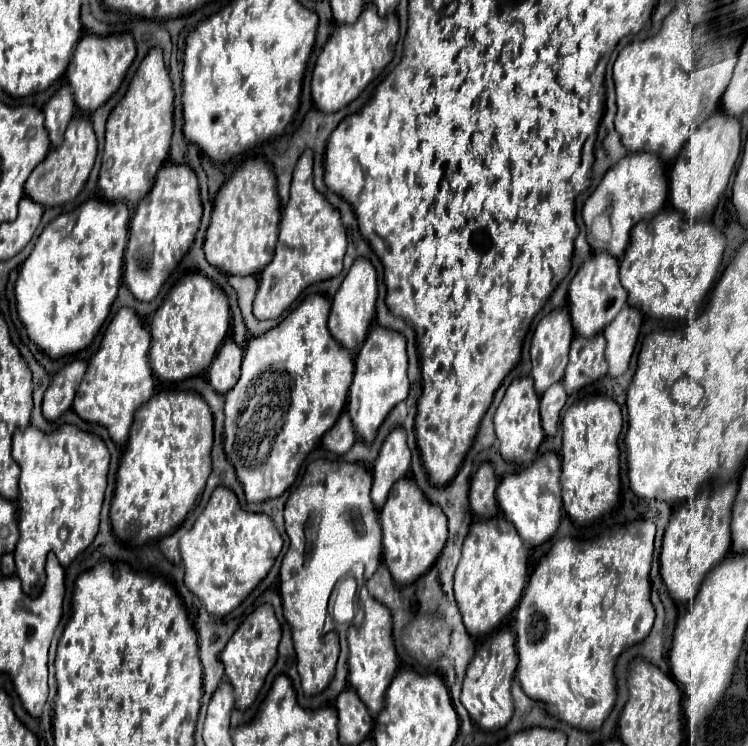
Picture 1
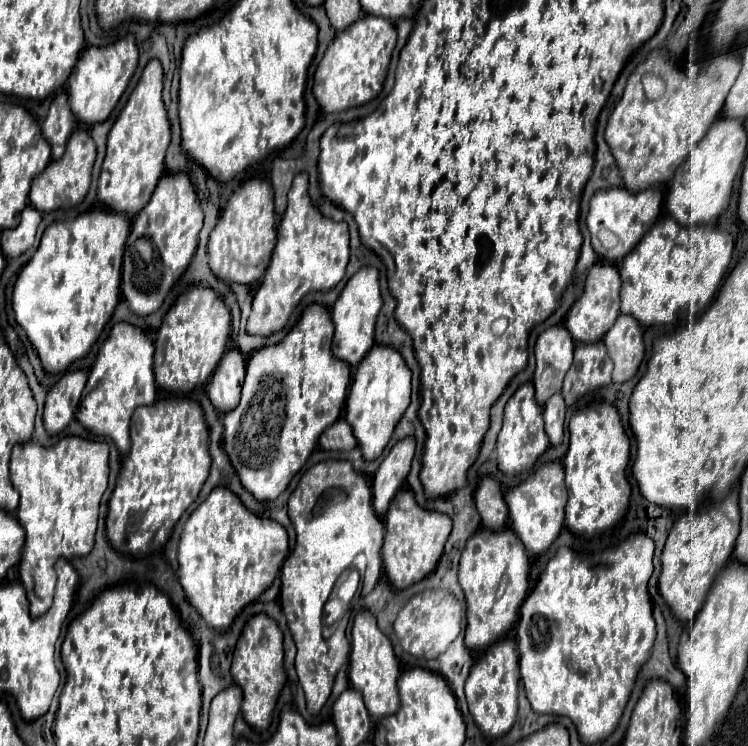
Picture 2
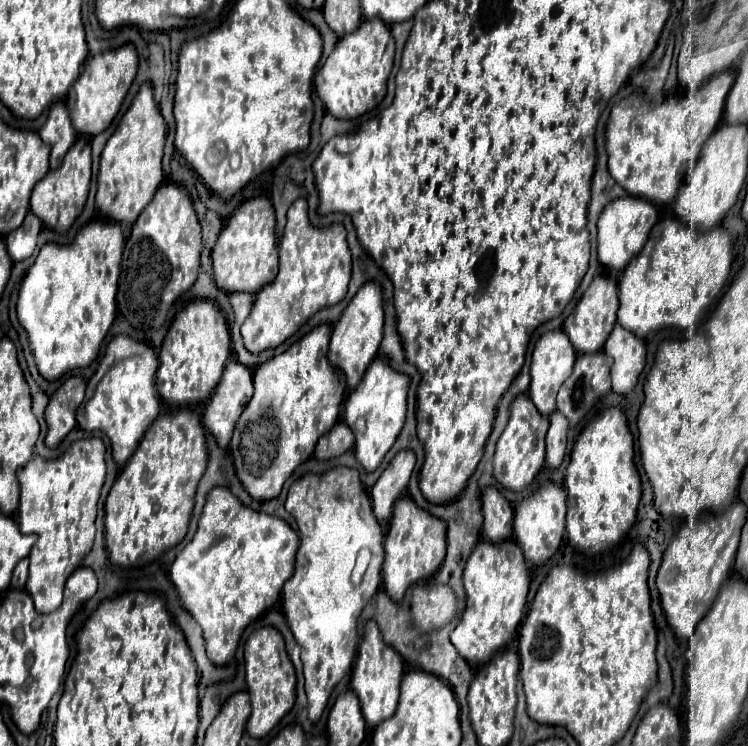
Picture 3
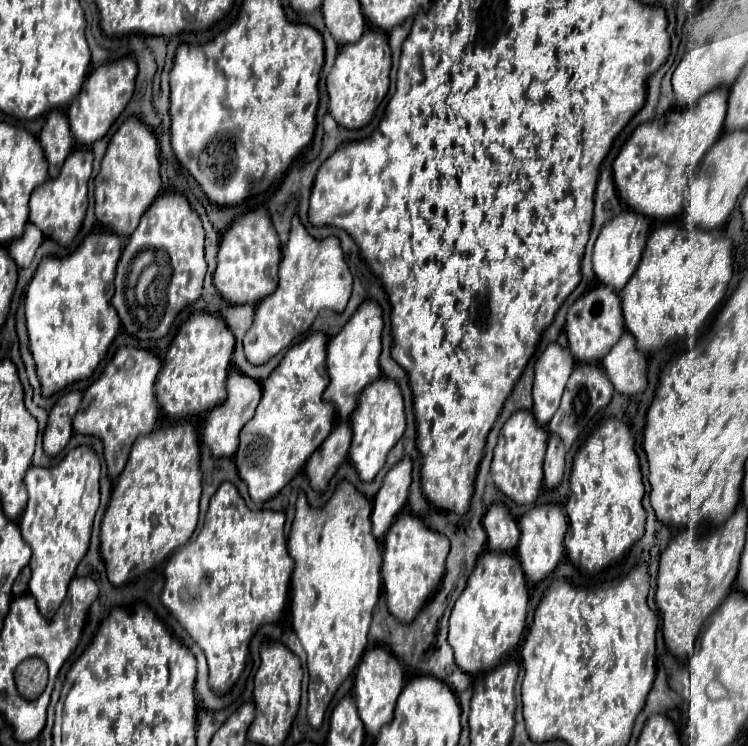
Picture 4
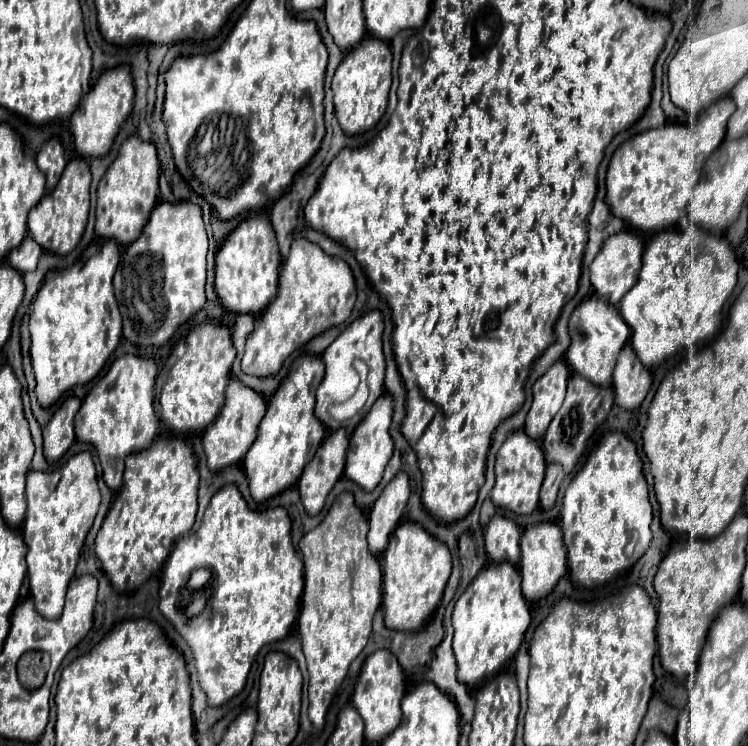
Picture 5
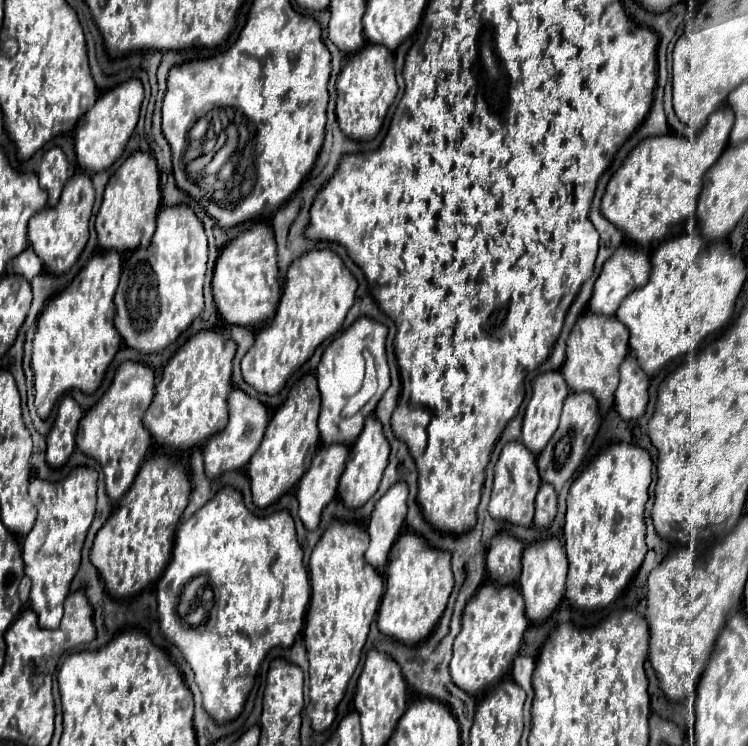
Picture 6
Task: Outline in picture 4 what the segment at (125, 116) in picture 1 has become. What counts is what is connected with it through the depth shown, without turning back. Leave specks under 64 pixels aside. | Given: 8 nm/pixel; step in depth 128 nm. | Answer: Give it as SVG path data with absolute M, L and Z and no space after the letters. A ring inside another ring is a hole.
M128 118L114 134L102 168L94 180L96 190L96 220L118 236L130 236L142 214L160 194L160 160L158 160L158 140L152 130L138 118Z

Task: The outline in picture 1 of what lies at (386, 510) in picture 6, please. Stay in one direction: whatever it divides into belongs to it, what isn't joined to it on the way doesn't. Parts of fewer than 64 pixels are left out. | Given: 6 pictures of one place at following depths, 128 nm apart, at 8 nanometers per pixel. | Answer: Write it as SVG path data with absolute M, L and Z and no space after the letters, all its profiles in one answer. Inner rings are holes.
M396 428L386 438L372 470L372 502L378 510L384 506L384 500L388 498L392 484L406 476L408 468L410 448L406 444L406 432L404 428Z

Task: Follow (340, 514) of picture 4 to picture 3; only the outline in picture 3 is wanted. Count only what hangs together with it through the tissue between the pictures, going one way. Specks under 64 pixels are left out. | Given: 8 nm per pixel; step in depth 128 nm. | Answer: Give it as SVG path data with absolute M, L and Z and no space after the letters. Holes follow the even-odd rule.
M338 466L324 476L306 474L296 480L288 490L286 510L298 522L300 546L296 550L294 574L286 580L282 590L282 608L288 626L302 648L308 718L316 724L334 686L354 664L360 642L358 620L380 586L384 534L372 512L370 496L360 484L358 470L346 466ZM362 546L370 548L372 560L356 586L352 584L352 570Z

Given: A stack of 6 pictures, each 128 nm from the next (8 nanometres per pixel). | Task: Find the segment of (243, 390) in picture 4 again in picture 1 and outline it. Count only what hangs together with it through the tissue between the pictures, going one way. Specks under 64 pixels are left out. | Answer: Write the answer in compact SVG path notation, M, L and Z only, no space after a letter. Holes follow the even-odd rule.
M226 340L208 368L208 382L220 394L226 394L240 378L240 364L242 364L242 348L234 340Z

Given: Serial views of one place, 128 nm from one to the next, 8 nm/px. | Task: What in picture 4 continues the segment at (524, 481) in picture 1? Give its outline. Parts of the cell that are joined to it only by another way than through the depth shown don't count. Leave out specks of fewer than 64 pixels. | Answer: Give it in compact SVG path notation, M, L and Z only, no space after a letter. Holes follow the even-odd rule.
M546 504L536 506L528 514L520 518L520 544L518 544L518 558L522 564L522 570L526 574L526 580L530 584L542 582L546 576L550 576L560 560L564 558L564 534L568 530L568 520L564 516L564 510L558 504Z

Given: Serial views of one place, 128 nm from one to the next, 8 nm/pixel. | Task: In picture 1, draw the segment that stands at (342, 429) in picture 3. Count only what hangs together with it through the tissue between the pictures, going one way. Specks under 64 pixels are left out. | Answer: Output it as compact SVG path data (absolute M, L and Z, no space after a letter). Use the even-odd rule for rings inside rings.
M342 412L342 416L338 418L338 422L324 434L322 438L322 446L330 452L336 454L346 454L356 442L356 434L352 428L352 422L348 418L346 412Z

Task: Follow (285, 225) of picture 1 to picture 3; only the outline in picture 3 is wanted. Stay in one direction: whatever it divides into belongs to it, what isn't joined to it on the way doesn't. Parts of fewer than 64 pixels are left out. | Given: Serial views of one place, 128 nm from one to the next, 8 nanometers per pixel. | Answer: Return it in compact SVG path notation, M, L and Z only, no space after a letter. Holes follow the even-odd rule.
M294 200L288 208L288 222L280 240L280 270L272 284L256 294L254 308L242 324L242 340L248 352L258 354L280 346L286 338L296 334L318 310L338 304L346 292L352 276L350 250L346 244L346 230L340 224L328 228L314 228L308 222L306 200Z

